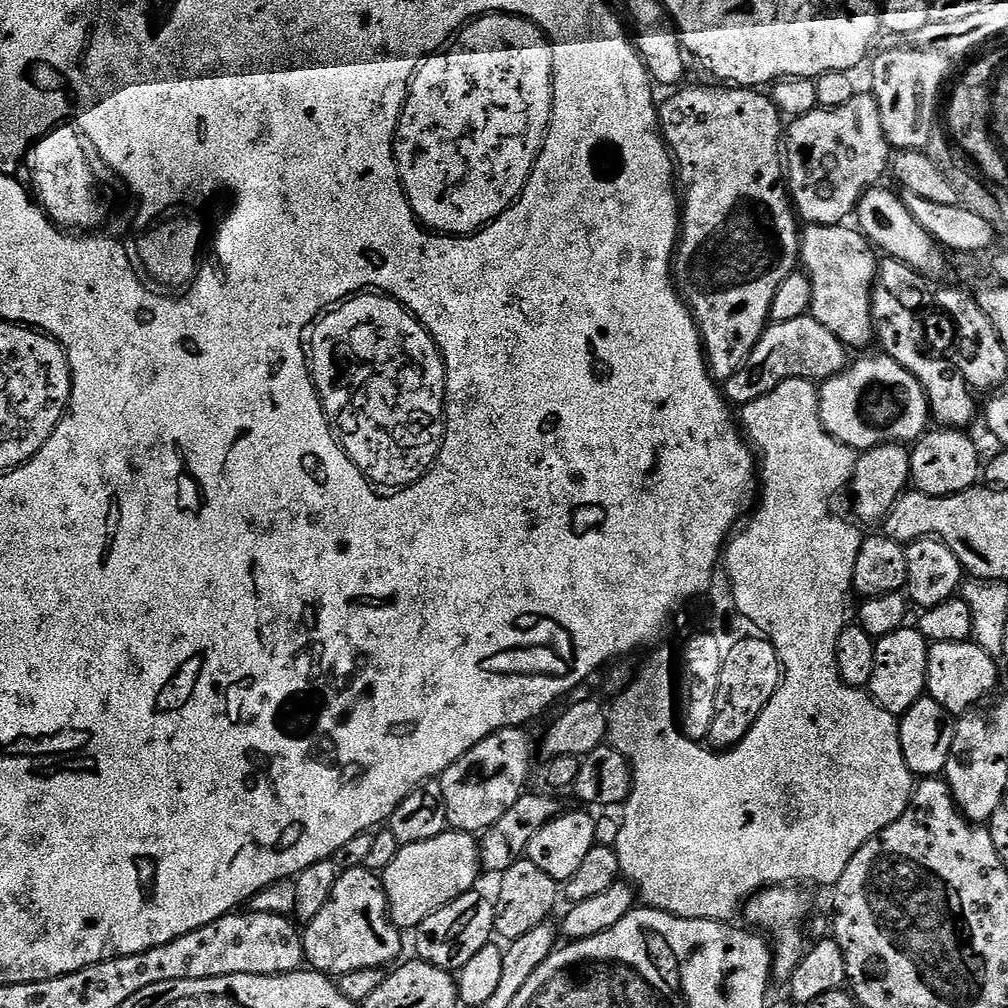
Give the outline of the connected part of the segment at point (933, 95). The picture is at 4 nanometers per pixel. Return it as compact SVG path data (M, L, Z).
M894 48L884 51L872 64L872 92L880 107L878 117L883 133L891 147L896 150L924 150L936 132L936 107L940 104L940 88L943 86L954 62L947 53L920 48Z

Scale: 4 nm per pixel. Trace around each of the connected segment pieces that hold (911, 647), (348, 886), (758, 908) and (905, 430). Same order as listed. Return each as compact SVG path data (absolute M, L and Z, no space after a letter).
M905 626L894 630L890 634L879 637L876 640L876 653L874 654L874 674L870 674L870 682L867 691L873 700L880 704L888 711L890 716L901 717L914 702L918 702L920 697L925 695L928 687L928 649L930 641L920 632L919 627Z
M363 866L344 868L326 906L303 929L304 959L309 969L333 978L350 974L350 970L387 969L401 959L404 944L400 936L401 929L388 913L383 879Z
M800 886L763 888L761 892L748 897L748 903L742 909L743 915L748 915L749 922L747 921L747 923L749 925L757 924L757 926L752 926L770 937L771 943L774 945L772 974L777 981L780 979L780 982L787 982L792 977L794 970L798 970L798 966L804 960L805 952L810 947L810 940L804 937L804 919L811 914L812 904L803 890L805 891Z
M879 355L853 359L844 371L819 385L822 426L847 448L863 450L883 444L908 446L919 440L929 427L928 398L919 379L892 356Z

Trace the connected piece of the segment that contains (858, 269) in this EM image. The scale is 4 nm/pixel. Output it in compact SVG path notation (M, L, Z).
M844 222L834 225L807 225L800 238L800 264L812 282L810 315L822 322L822 326L826 326L843 344L848 345L849 349L856 350L866 347L874 340L872 292L877 280L878 252L863 232L847 226Z

